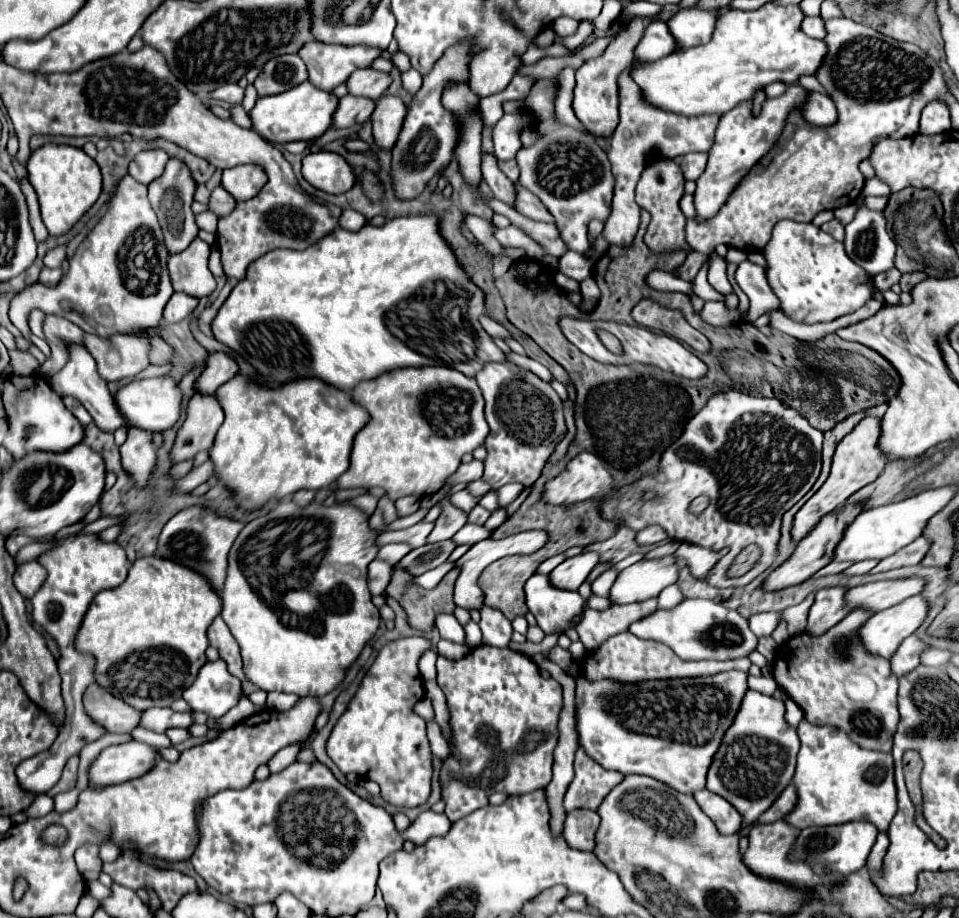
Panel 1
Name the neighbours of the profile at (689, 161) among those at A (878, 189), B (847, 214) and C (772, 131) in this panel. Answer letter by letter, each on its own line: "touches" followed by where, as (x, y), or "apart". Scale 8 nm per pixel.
A: apart
B: apart
C: touches (705, 166)

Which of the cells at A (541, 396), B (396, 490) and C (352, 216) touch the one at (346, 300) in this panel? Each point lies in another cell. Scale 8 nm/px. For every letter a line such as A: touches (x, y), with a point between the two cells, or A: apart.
A: touches (488, 363)
B: touches (414, 366)
C: touches (352, 230)

